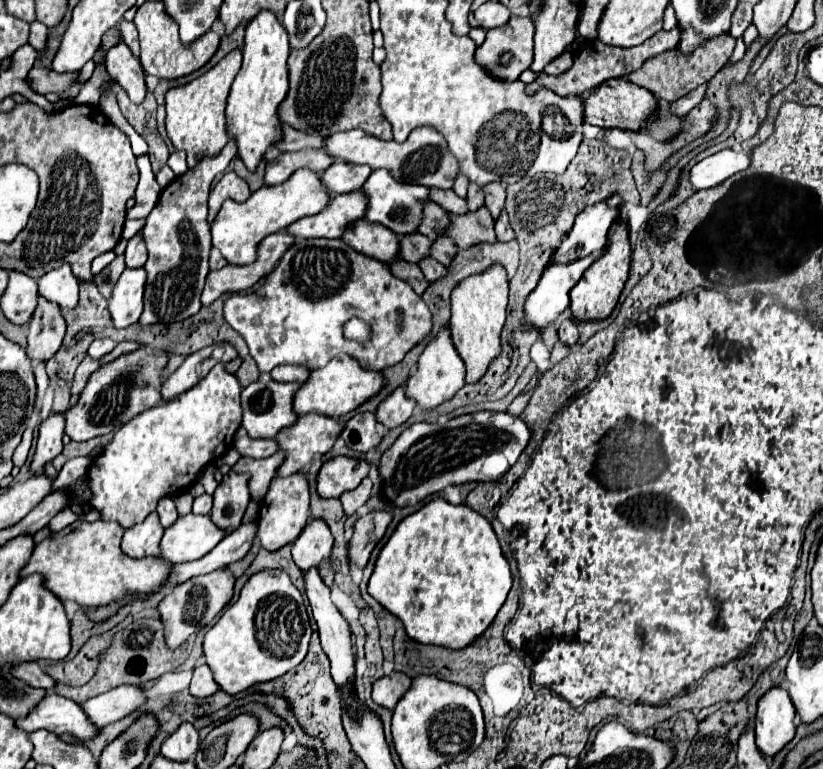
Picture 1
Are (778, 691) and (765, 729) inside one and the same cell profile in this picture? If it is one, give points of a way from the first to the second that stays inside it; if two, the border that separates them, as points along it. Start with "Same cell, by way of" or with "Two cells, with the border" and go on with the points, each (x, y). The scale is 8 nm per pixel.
Same cell, by way of (773, 710)

